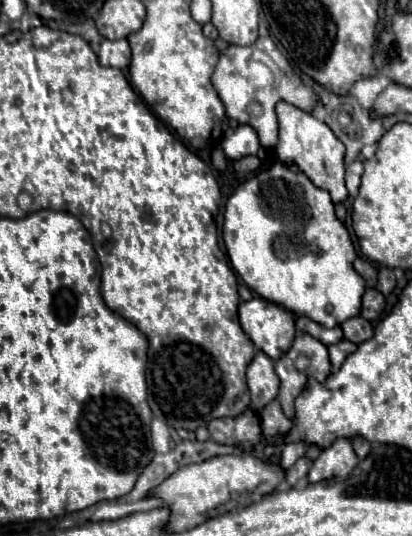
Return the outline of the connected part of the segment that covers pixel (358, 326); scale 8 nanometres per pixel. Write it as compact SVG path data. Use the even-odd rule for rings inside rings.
M353 317L341 325L345 339L351 343L363 343L373 337L373 323L367 323L363 317Z

